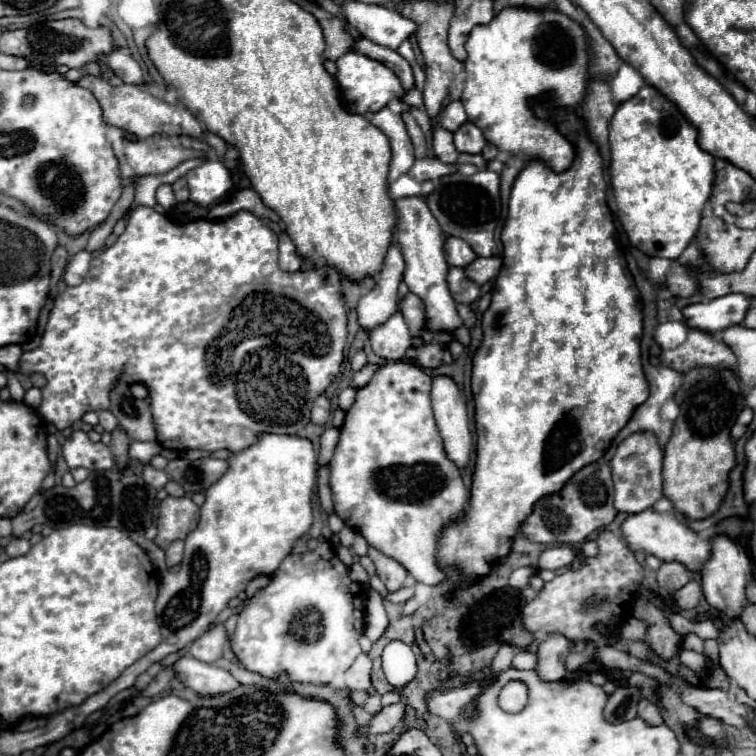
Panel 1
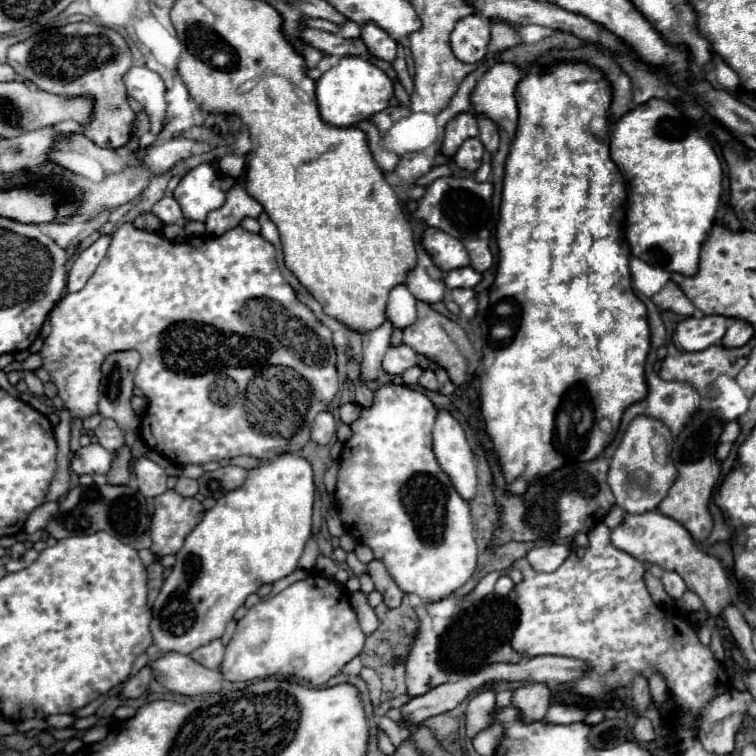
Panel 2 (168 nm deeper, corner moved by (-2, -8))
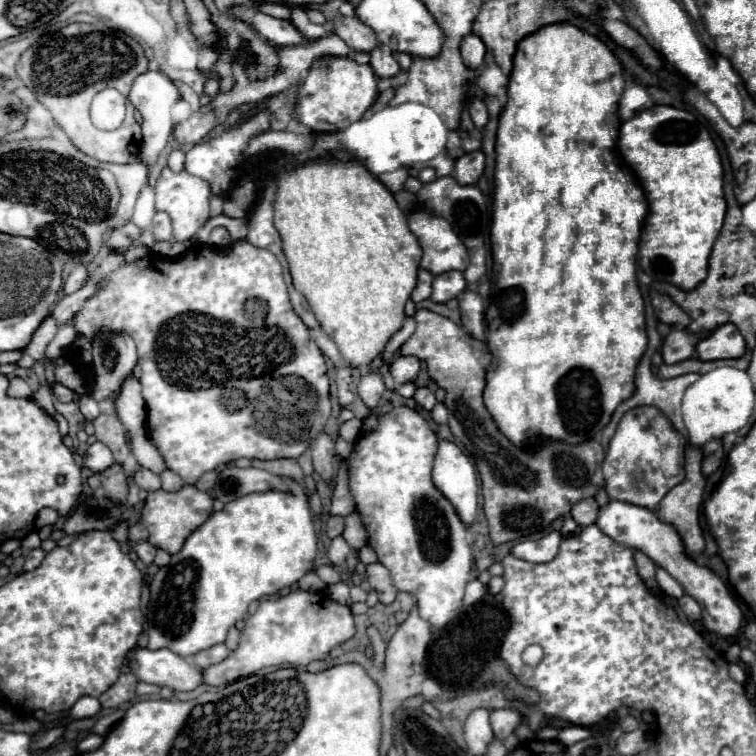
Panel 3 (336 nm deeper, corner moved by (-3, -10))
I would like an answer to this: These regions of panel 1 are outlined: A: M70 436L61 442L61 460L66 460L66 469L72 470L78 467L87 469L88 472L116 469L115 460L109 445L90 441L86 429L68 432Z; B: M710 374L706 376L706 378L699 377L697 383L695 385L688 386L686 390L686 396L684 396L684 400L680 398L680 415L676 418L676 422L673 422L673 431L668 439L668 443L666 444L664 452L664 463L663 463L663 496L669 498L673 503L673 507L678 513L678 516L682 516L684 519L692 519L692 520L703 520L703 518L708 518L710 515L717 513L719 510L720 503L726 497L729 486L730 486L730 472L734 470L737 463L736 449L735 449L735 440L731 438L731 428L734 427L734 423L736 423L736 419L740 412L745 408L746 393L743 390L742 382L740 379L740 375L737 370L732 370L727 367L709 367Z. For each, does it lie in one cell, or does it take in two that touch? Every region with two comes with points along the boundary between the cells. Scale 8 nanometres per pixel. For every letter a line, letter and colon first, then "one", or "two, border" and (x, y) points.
A: one
B: one

